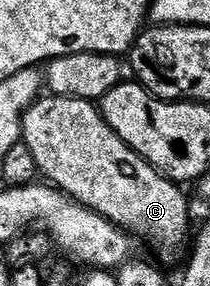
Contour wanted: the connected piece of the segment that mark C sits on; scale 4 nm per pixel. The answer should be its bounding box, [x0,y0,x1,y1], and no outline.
[22,96,192,254]

